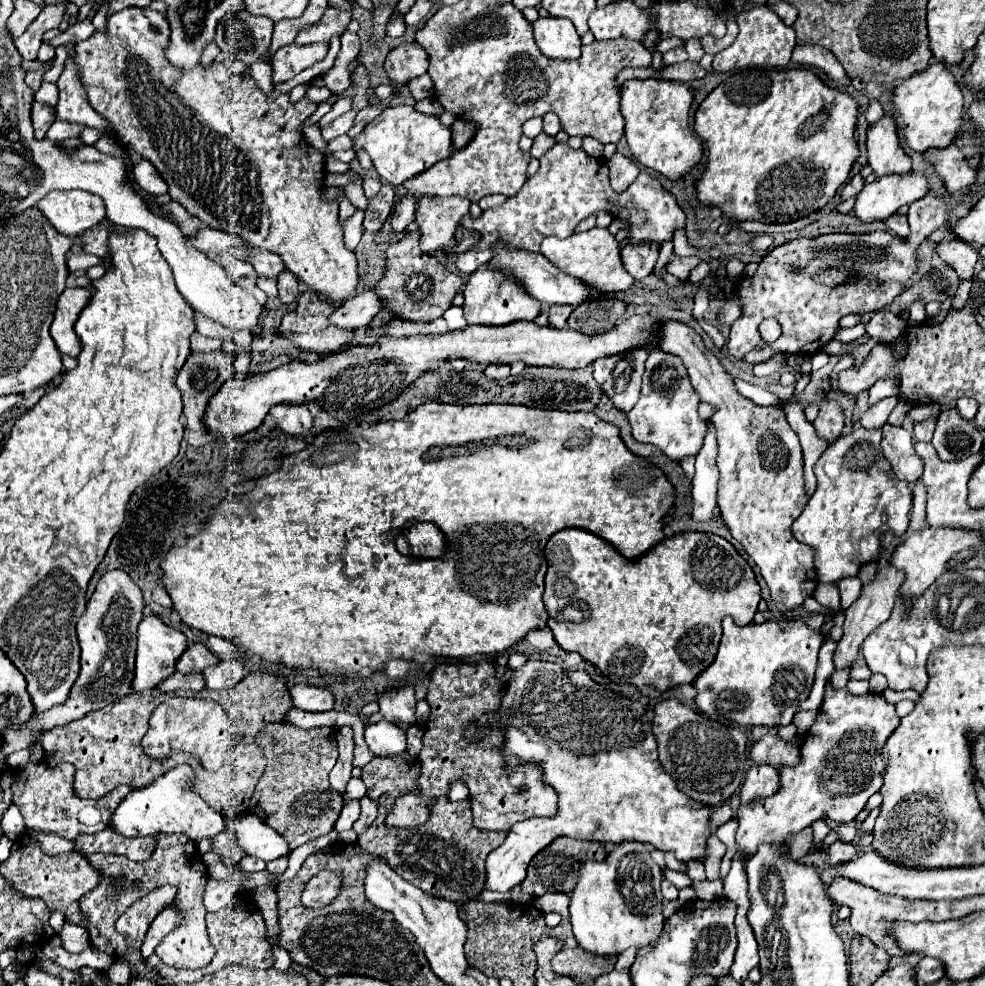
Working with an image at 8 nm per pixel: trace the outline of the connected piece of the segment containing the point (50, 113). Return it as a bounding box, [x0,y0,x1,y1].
[32,102,56,140]

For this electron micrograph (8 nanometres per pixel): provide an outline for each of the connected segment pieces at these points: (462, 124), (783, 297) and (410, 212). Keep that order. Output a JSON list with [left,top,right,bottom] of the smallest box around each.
[[452,118,476,150],[728,192,950,358],[390,194,418,232]]

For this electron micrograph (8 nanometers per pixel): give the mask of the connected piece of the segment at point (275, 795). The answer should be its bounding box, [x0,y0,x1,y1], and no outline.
[252,724,344,848]

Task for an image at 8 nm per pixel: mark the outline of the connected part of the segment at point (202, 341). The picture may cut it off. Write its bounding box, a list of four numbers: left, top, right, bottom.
[190,332,222,352]

